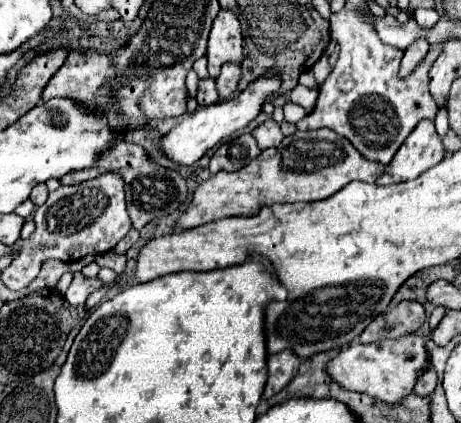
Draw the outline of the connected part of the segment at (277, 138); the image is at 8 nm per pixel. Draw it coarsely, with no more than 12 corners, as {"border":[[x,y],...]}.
{"border":[[273,119],[253,129],[259,149],[277,147],[283,133]]}

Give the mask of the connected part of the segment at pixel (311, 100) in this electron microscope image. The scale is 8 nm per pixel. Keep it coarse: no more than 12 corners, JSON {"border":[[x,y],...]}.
{"border":[[303,85],[291,91],[289,99],[305,107],[315,107],[317,91]]}

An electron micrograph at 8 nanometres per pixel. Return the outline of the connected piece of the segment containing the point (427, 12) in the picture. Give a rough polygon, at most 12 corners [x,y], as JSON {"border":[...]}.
{"border":[[435,9],[415,11],[415,21],[423,29],[439,21]]}

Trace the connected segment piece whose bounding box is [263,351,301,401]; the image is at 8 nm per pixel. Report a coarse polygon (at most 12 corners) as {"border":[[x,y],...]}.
{"border":[[289,351],[267,359],[265,401],[295,377],[299,357]]}

